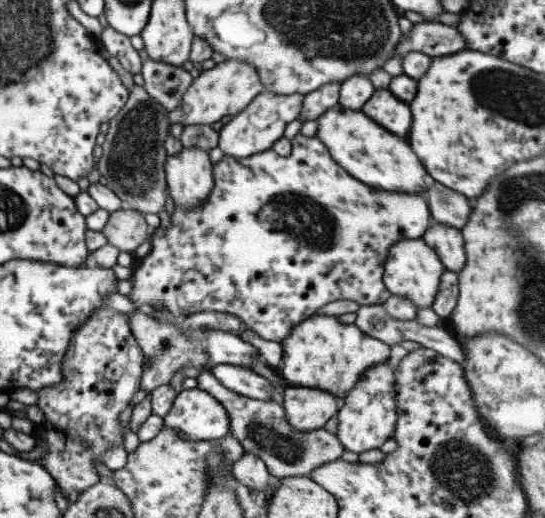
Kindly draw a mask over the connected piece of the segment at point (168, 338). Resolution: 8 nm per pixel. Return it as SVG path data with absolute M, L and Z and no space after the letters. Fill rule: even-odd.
M137 310L134 313L125 314L132 335L136 338L144 354L142 379L140 380L140 390L143 390L144 393L150 393L162 385L169 385L174 372L186 364L201 370L209 368L210 362L208 361L208 353L206 353L206 345L204 345L204 338L206 338L204 332L206 330L214 328L238 336L247 330L245 322L226 312L203 311L193 313L188 317L178 316L176 324L154 319L146 313L146 310Z

